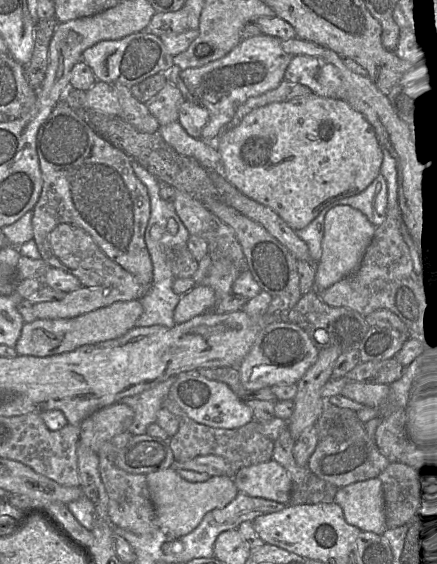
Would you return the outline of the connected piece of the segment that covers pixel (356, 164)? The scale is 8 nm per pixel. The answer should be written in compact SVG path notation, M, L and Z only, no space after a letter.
M315 94L267 104L214 141L225 179L242 194L270 207L294 231L308 226L328 205L364 191L380 174L382 150L374 129L361 113L342 99Z

